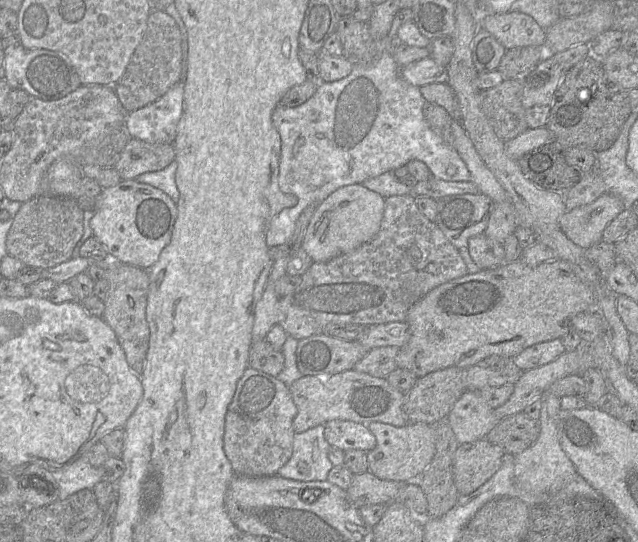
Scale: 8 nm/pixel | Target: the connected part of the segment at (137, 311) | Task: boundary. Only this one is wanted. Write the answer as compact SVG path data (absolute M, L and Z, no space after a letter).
M116 261L108 267L104 277L109 282L109 290L103 301L105 309L102 318L115 332L130 368L140 376L145 366L150 339L146 320L150 284L148 270Z

